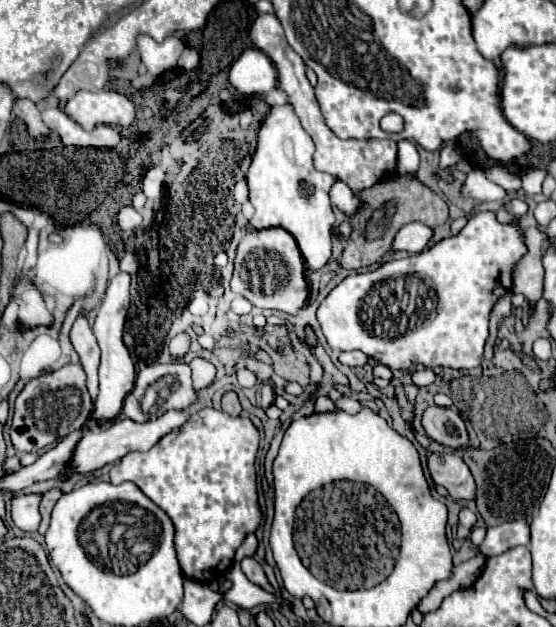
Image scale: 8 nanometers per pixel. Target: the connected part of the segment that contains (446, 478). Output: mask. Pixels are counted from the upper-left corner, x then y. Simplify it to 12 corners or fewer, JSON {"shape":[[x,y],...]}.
{"shape":[[429,452],[427,470],[455,500],[473,500],[475,482],[459,454]]}

